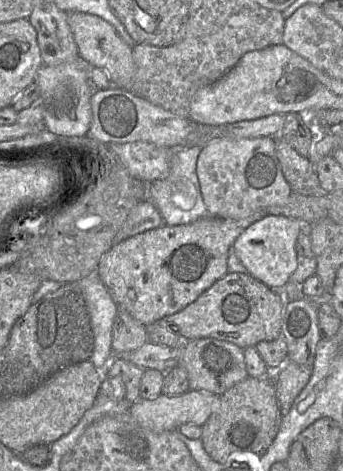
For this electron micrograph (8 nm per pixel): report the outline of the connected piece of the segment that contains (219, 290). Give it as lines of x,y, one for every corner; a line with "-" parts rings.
227,272
184,309
165,318
177,327
182,340
209,337
245,349
281,336
285,303
282,291
273,290
248,273

